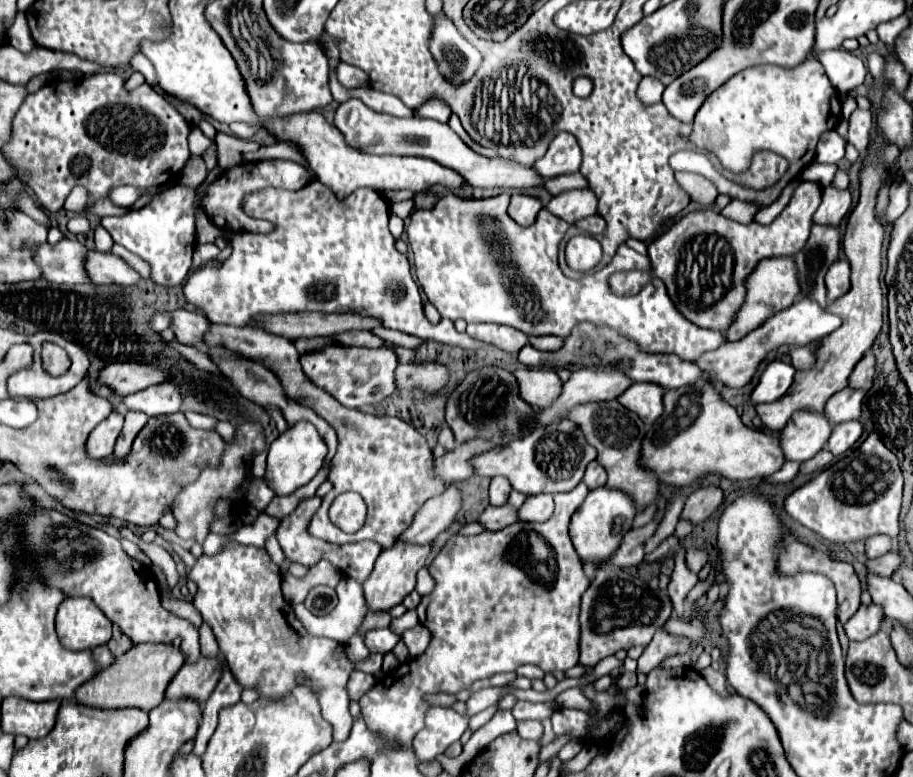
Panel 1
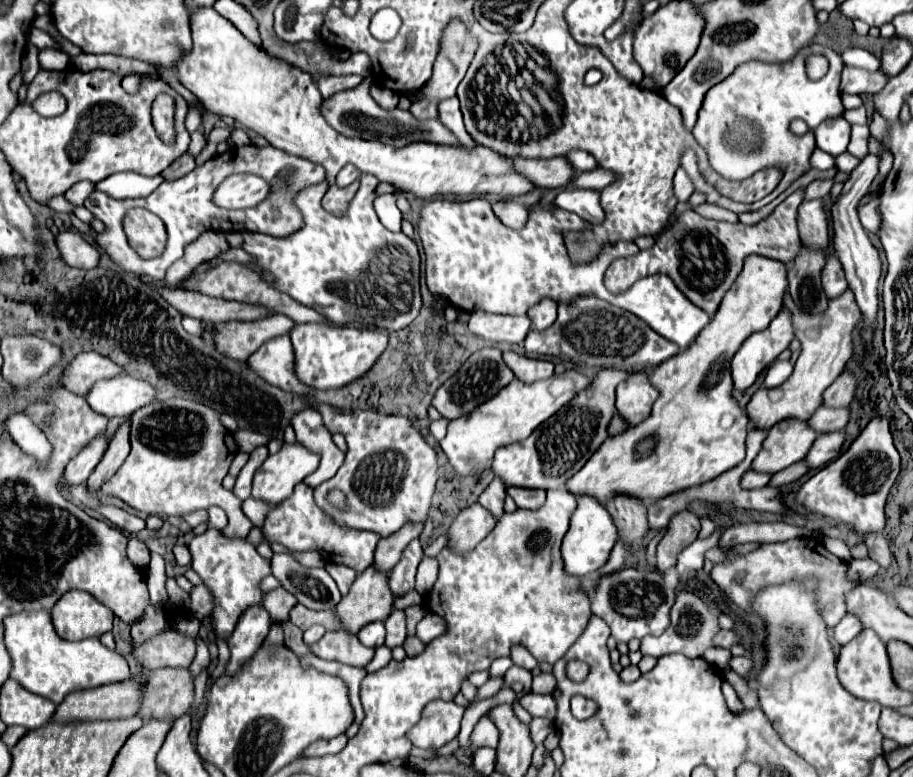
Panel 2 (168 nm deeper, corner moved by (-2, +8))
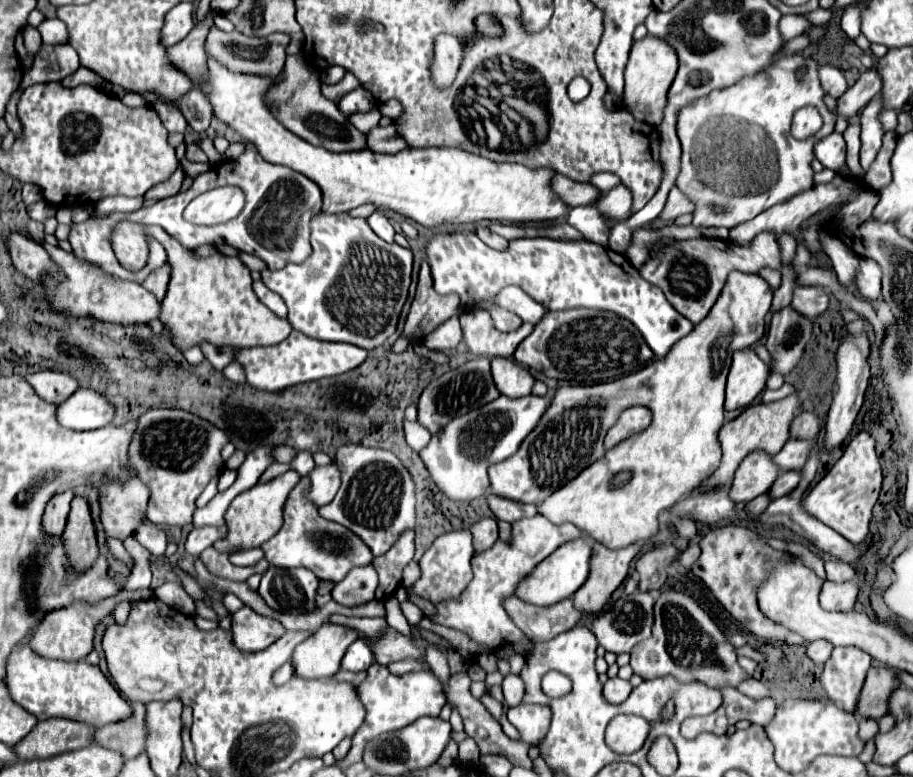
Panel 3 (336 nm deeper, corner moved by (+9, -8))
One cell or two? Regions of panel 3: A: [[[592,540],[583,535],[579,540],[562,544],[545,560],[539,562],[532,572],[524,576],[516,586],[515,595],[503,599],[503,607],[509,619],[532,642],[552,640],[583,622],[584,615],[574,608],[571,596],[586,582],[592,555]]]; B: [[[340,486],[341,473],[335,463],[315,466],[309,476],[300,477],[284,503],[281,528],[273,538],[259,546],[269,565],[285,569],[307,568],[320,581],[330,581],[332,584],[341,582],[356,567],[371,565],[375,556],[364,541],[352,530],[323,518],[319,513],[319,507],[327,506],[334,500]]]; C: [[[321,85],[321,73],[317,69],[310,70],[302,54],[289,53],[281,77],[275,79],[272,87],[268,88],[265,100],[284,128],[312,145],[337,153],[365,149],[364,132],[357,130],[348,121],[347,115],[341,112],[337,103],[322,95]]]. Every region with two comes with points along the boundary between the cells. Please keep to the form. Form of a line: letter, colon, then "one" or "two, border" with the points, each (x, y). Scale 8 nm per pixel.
A: two, border (514, 595), (526, 603), (534, 605), (551, 605), (568, 597), (570, 598)
B: two, border (308, 476), (310, 482), (308, 496), (319, 506)
C: one

